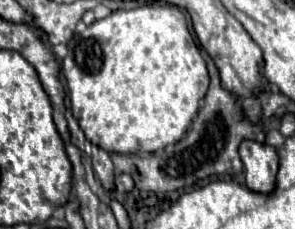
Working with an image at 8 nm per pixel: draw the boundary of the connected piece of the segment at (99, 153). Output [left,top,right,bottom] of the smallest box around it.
[92,146,114,190]

